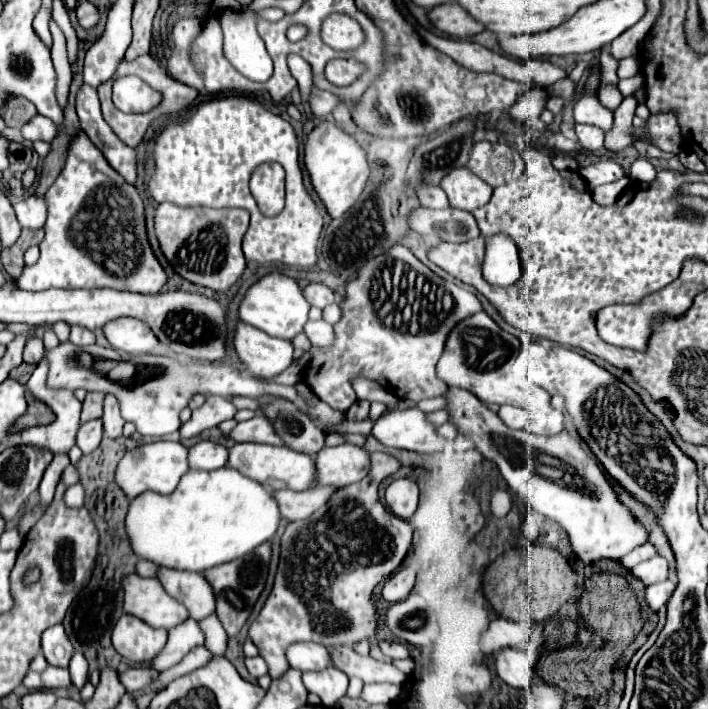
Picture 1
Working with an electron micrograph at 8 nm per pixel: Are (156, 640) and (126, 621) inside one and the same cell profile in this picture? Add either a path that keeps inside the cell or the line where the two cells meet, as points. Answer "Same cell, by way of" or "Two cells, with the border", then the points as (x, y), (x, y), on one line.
Same cell, by way of (138, 634)

